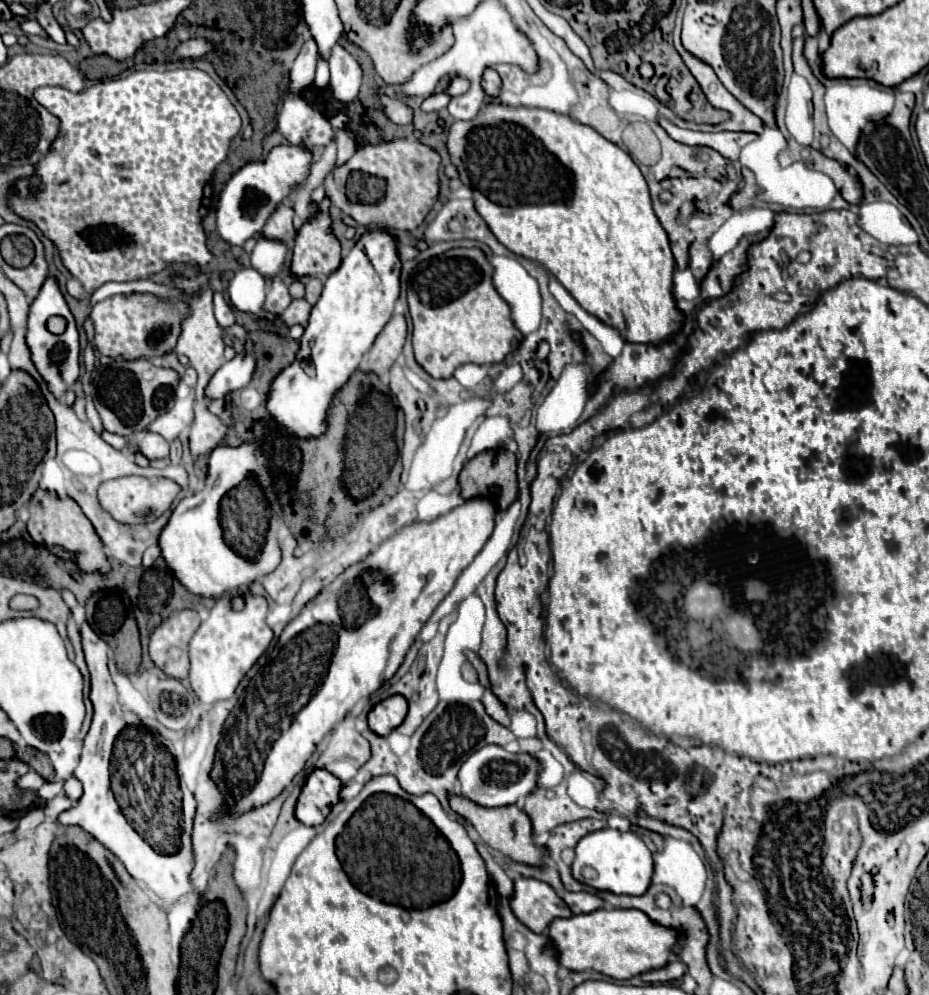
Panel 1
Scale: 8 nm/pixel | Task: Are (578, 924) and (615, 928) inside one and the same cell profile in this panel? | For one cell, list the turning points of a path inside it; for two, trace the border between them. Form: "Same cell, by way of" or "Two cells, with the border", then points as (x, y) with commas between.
Same cell, by way of (597, 928)

